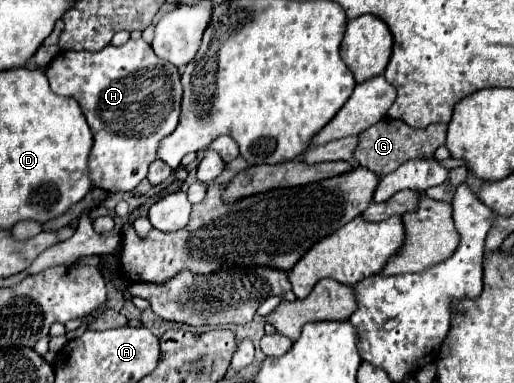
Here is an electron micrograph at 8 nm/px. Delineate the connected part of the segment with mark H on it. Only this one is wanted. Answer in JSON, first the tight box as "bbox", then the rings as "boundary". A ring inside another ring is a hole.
{"bbox":[46,41,182,193],"boundary":[[[128,41],[122,47],[106,45],[102,51],[64,51],[60,53],[46,69],[46,77],[56,95],[74,97],[82,107],[86,121],[94,135],[94,147],[90,151],[90,177],[96,187],[106,189],[108,193],[116,191],[132,191],[138,183],[148,175],[148,165],[156,159],[160,141],[168,137],[176,125],[180,115],[182,101],[182,85],[180,73],[168,61],[154,57],[152,47],[144,41]]]}

